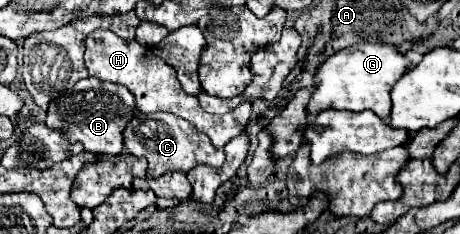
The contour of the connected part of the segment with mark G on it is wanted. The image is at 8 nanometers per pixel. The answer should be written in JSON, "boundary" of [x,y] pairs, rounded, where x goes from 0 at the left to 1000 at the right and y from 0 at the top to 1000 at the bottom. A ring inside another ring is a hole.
{"boundary":[[[765,188],[761,205],[748,205],[717,248],[704,256],[704,274],[687,299],[687,376],[678,393],[678,419],[665,453],[670,496],[691,487],[713,462],[730,470],[809,470],[822,504],[839,513],[848,496],[848,385],[857,350],[883,308],[887,256],[848,188]]]}

